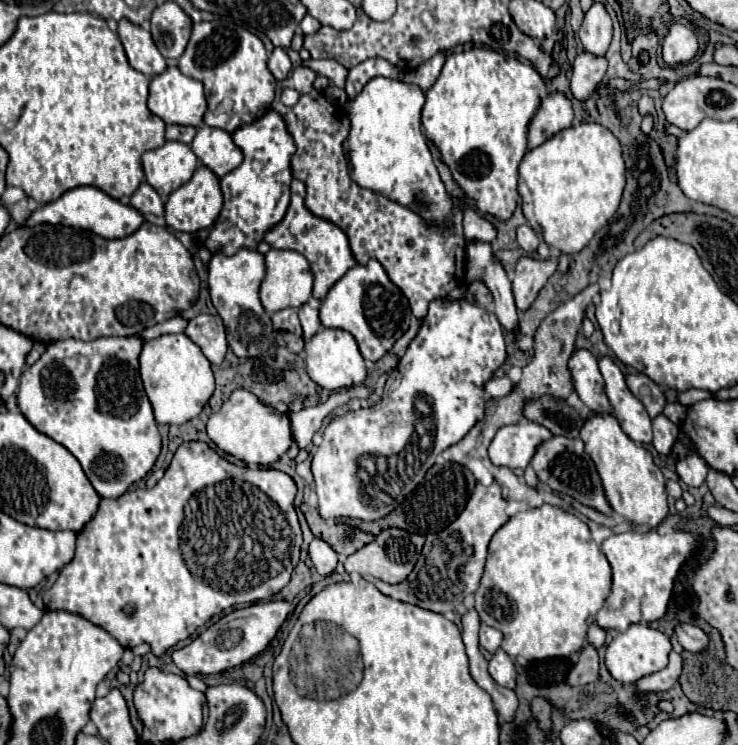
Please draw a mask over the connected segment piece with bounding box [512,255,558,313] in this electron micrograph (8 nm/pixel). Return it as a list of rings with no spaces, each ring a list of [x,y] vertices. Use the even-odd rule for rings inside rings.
[[[552,255],[550,261],[522,257],[516,263],[514,277],[512,277],[512,291],[514,291],[514,301],[520,313],[528,311],[528,307],[534,303],[536,295],[546,285],[548,277],[554,273],[556,263],[558,263],[558,255]]]

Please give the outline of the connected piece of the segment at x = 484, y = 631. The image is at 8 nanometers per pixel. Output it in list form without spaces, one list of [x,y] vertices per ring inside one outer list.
[[[482,623],[480,625],[480,647],[484,647],[490,653],[494,653],[500,647],[500,643],[502,643],[502,633]]]

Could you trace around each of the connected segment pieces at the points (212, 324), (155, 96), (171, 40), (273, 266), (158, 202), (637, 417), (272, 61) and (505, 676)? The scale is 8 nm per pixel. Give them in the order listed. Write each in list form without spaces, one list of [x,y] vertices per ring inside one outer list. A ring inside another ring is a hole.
[[[198,315],[190,319],[186,335],[202,349],[202,353],[212,365],[222,365],[228,351],[228,343],[222,319],[218,315]]]
[[[168,67],[162,75],[156,75],[150,81],[150,97],[148,109],[158,115],[166,125],[192,125],[200,127],[206,113],[206,97],[202,83],[180,73],[178,67]]]
[[[166,1],[152,13],[152,37],[166,59],[178,59],[190,39],[192,19],[174,3]]]
[[[270,249],[264,259],[266,259],[266,277],[260,285],[260,301],[266,309],[266,313],[272,315],[272,313],[286,309],[286,307],[300,307],[312,297],[314,275],[312,275],[310,263],[304,255],[300,255],[298,251]]]
[[[146,181],[134,191],[134,195],[130,197],[130,205],[134,209],[138,209],[142,215],[150,215],[150,213],[152,215],[164,215],[162,199]]]
[[[604,357],[598,361],[600,373],[606,381],[606,395],[614,407],[616,419],[624,433],[638,445],[652,441],[652,419],[644,411],[644,405],[632,391],[628,391],[626,377],[618,363],[614,363],[610,357]]]
[[[276,47],[276,49],[272,51],[272,55],[270,55],[270,59],[268,59],[268,69],[270,69],[270,73],[272,73],[278,81],[282,81],[282,79],[288,77],[288,73],[292,71],[292,65],[290,65],[290,59],[288,59],[288,55],[286,55],[284,49]]]
[[[498,649],[492,655],[488,671],[490,671],[492,679],[498,685],[504,685],[504,687],[510,687],[510,689],[516,687],[516,669],[514,669],[514,663],[512,663],[512,659],[502,649]]]

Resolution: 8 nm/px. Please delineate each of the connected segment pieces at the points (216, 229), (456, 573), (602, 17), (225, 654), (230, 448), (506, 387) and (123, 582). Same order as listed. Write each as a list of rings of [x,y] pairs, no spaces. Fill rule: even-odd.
[[[270,109],[264,117],[256,119],[256,123],[236,129],[232,133],[232,139],[242,149],[244,161],[240,167],[220,179],[224,205],[204,241],[204,247],[212,255],[216,255],[216,251],[220,251],[222,255],[234,255],[242,247],[256,249],[266,231],[270,231],[276,223],[280,223],[280,219],[284,219],[290,203],[290,159],[296,153],[296,143],[294,137],[288,135],[288,127],[284,127],[280,113]]]
[[[496,481],[490,487],[478,483],[464,511],[458,515],[458,519],[450,523],[446,529],[442,529],[440,533],[430,533],[426,537],[424,549],[412,571],[412,579],[406,579],[398,585],[388,585],[380,579],[374,579],[376,589],[392,599],[412,603],[434,613],[454,611],[464,601],[464,597],[474,593],[480,585],[486,555],[488,555],[488,543],[492,535],[508,521],[504,507],[506,501],[502,499],[500,485]]]
[[[594,3],[590,11],[584,15],[584,23],[580,27],[580,41],[584,51],[592,55],[606,55],[612,39],[612,21],[602,3]]]
[[[278,599],[278,601],[254,603],[250,607],[232,611],[224,615],[218,623],[208,627],[202,635],[198,635],[190,645],[174,651],[172,661],[186,675],[212,675],[212,673],[222,673],[226,669],[238,667],[268,647],[268,643],[276,637],[278,629],[286,621],[292,607],[294,607],[292,601]]]
[[[246,389],[234,391],[230,399],[222,405],[222,409],[208,419],[208,437],[216,443],[218,449],[244,461],[246,465],[264,467],[276,463],[292,445],[288,415],[282,415],[272,407],[266,407]]]
[[[500,377],[500,379],[492,379],[490,383],[486,383],[486,393],[490,397],[506,397],[508,393],[512,393],[512,387],[516,387],[512,379]]]
[[[188,441],[178,447],[178,451],[172,457],[170,467],[166,469],[164,477],[152,487],[134,487],[128,493],[124,493],[118,499],[102,499],[96,515],[84,525],[84,529],[78,533],[76,541],[76,555],[74,559],[60,571],[58,581],[50,587],[50,591],[44,593],[44,605],[50,611],[68,611],[76,613],[90,623],[102,627],[108,631],[122,647],[132,649],[136,645],[148,643],[150,651],[156,657],[162,657],[168,649],[172,649],[178,641],[184,641],[192,637],[200,627],[204,627],[212,615],[224,613],[226,609],[232,609],[234,605],[254,603],[260,599],[274,597],[284,585],[288,585],[292,571],[296,569],[300,561],[300,547],[302,547],[302,529],[298,523],[298,515],[294,509],[294,497],[296,497],[296,483],[290,475],[276,471],[276,469],[252,469],[252,475],[246,467],[238,467],[228,463],[224,457],[220,457],[214,449],[210,449],[206,443],[200,441]],[[126,603],[132,603],[136,607],[134,615],[126,615],[122,607]]]

